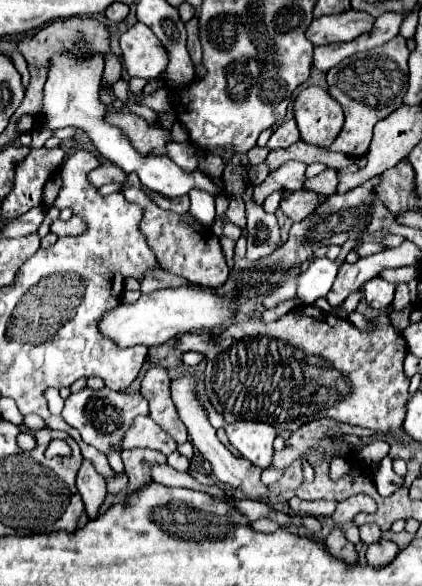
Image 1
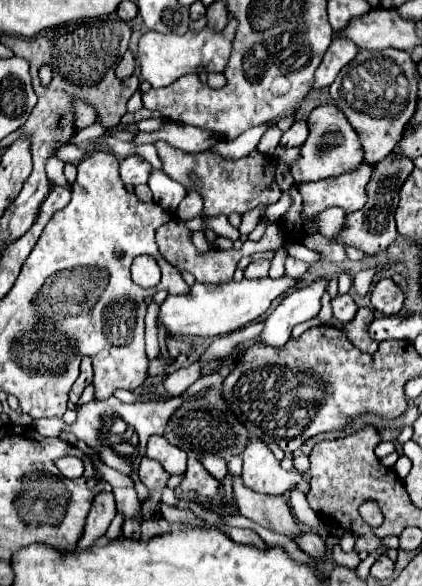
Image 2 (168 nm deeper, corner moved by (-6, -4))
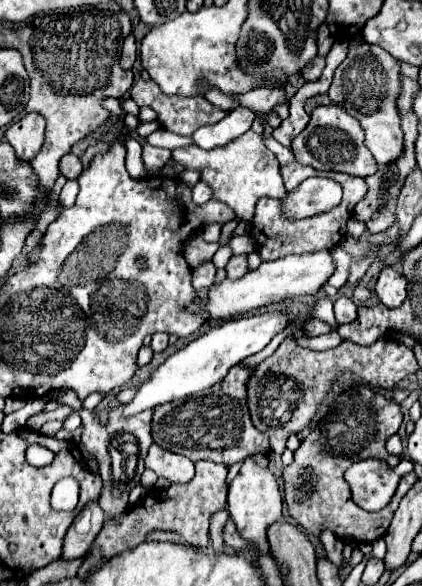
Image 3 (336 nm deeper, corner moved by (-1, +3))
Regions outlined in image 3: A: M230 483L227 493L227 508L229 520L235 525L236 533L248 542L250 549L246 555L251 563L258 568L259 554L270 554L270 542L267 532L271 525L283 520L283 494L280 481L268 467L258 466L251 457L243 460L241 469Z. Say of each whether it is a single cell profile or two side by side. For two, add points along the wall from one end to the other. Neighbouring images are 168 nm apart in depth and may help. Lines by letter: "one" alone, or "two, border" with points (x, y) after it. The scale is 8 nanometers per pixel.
A: one

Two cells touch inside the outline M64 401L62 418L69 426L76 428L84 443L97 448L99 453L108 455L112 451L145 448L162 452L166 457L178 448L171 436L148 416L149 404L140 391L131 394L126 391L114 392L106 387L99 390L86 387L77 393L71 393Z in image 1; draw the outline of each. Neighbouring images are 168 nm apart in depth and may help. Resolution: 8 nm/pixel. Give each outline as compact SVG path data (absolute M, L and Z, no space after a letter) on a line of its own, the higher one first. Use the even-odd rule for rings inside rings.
M85 388L77 393L71 393L64 400L62 409L62 418L65 422L76 428L84 443L97 448L99 453L108 455L112 451L123 451L122 440L131 428L135 417L147 416L150 414L147 399L140 394L140 391L131 392L114 392L110 388L101 388L92 390Z
M151 416L135 417L135 421L122 440L123 449L145 448L169 456L178 448L177 443L156 424Z

